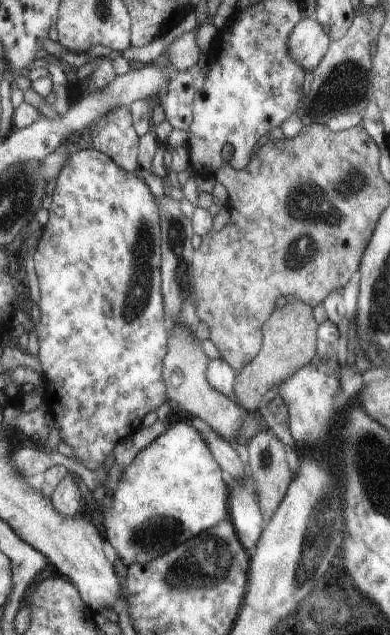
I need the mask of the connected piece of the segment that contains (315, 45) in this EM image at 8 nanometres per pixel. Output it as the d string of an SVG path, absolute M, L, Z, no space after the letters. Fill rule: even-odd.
M303 18L287 38L287 54L305 70L313 72L329 50L329 30L315 18Z

